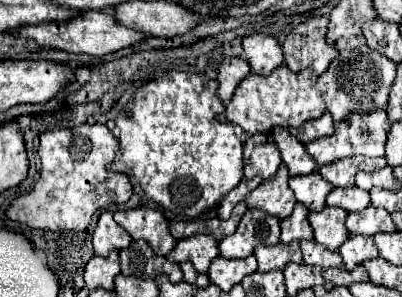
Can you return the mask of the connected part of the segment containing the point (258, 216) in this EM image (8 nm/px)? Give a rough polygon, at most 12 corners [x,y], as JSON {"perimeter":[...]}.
{"perimeter":[[258,208],[220,240],[220,256],[246,258],[280,242],[280,218]]}

